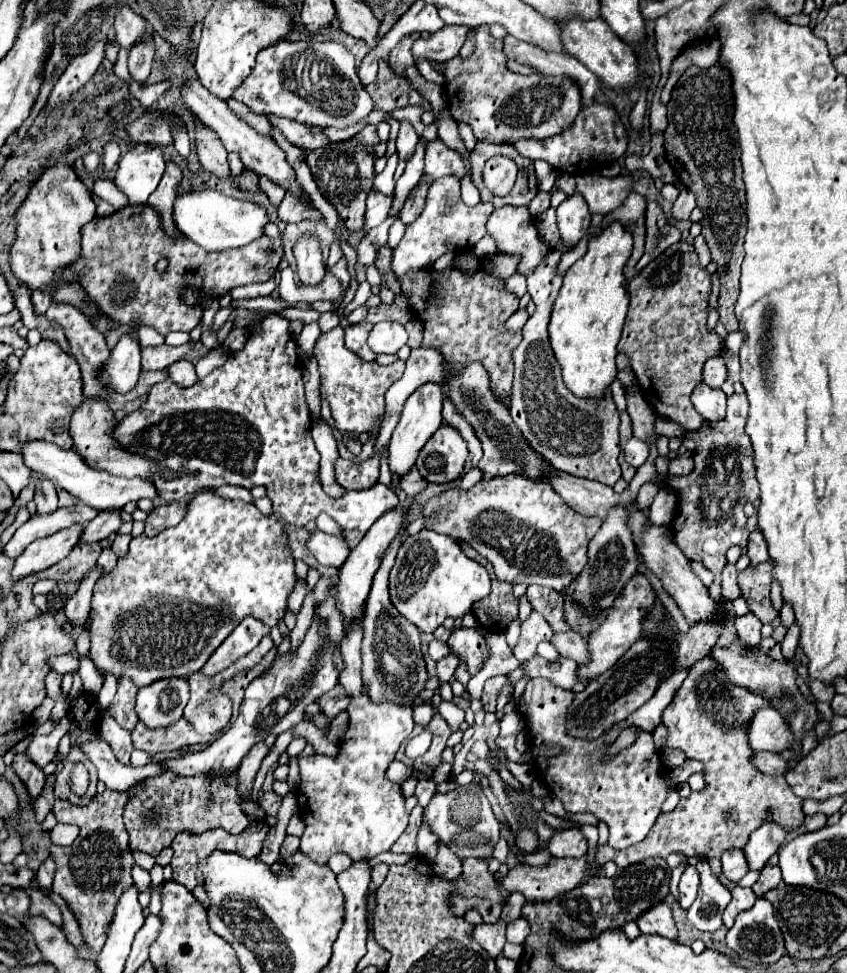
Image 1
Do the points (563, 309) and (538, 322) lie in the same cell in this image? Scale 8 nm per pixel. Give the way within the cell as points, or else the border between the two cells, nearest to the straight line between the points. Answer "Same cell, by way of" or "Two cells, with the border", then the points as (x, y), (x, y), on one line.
Two cells, with the border (563, 277), (563, 284), (554, 302), (551, 320), (549, 321), (549, 343), (562, 367), (565, 387), (568, 387), (569, 391), (572, 391), (574, 394)

